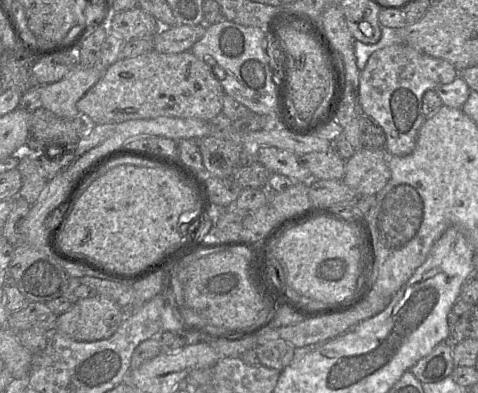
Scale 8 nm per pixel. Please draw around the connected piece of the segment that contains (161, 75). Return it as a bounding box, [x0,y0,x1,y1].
[77,50,224,124]

